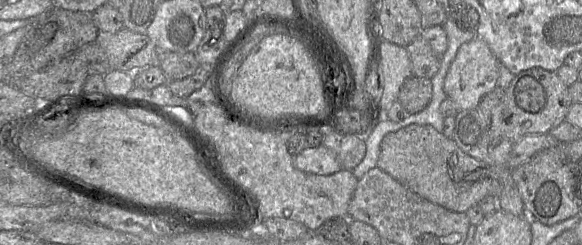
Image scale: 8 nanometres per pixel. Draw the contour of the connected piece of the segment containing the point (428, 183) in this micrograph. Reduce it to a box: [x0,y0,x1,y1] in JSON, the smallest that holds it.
[377,124,501,212]

